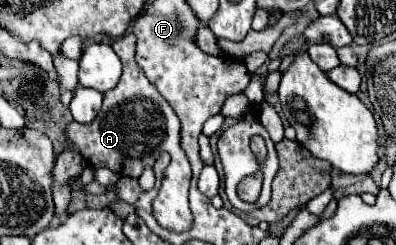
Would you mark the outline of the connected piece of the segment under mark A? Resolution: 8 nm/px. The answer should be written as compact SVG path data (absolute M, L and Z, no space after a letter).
M125 33L119 39L115 39L113 51L119 55L123 63L121 81L117 83L117 87L105 93L103 107L91 123L83 125L73 121L63 129L63 133L67 145L77 149L87 159L89 165L107 167L123 177L137 179L143 173L143 169L151 167L161 153L169 153L169 145L177 141L179 119L173 107L165 101L157 87L149 83L149 79L141 73L141 67L135 63L133 33Z

